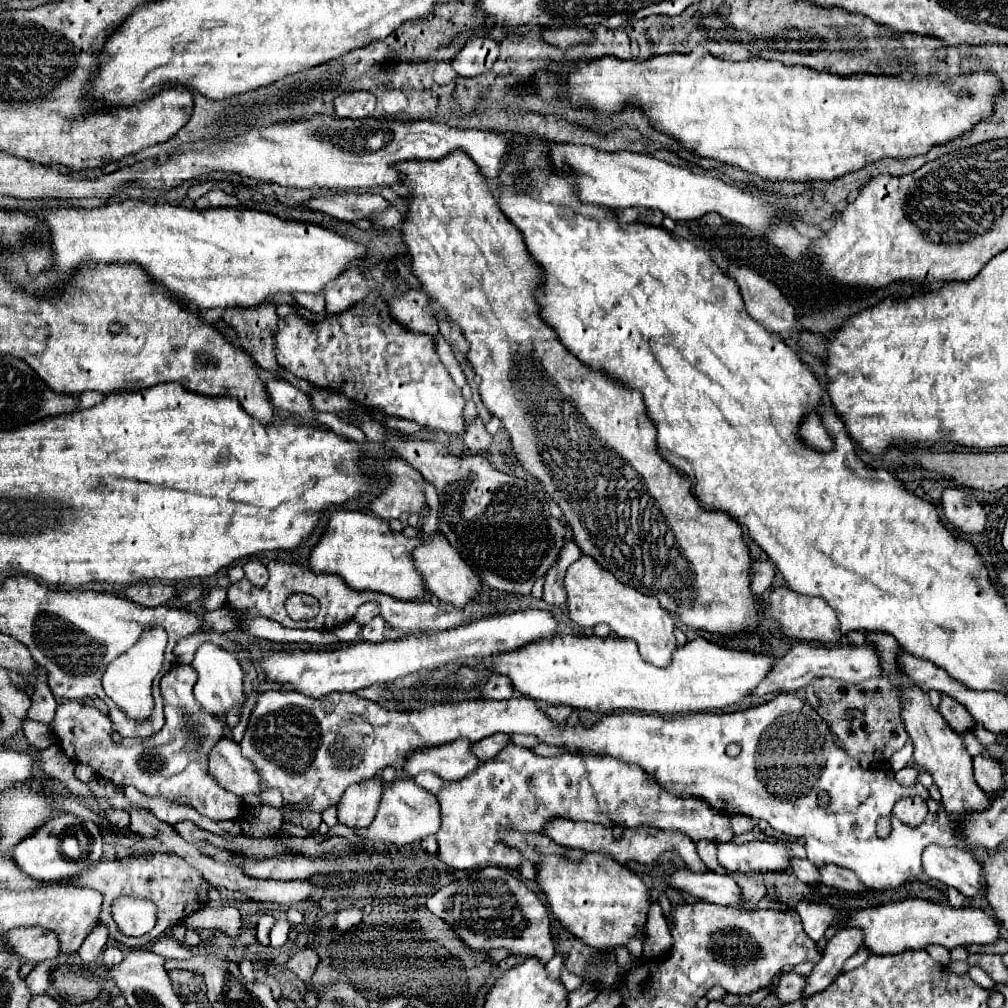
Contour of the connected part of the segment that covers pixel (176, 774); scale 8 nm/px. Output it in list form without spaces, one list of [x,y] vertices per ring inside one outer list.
[[[176,665],[162,677],[166,723],[150,737],[126,739],[114,729],[108,715],[76,701],[58,705],[52,729],[62,751],[74,763],[90,765],[96,775],[112,781],[116,787],[134,785],[144,795],[166,797],[172,801],[186,795],[198,813],[216,821],[236,821],[246,815],[246,803],[208,775],[208,753],[220,739],[224,739],[224,723],[216,715],[206,713],[194,699],[192,689],[196,679],[198,675],[192,665]]]

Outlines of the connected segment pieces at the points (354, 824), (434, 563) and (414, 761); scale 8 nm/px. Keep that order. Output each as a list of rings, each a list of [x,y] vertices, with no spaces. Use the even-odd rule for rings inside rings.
[[[368,779],[366,783],[350,785],[336,803],[338,821],[352,829],[368,827],[376,815],[380,791],[382,783],[378,779]]]
[[[436,535],[436,537],[432,537],[432,541],[418,547],[414,551],[414,559],[416,559],[418,571],[424,575],[426,589],[432,595],[436,595],[440,601],[450,603],[454,607],[464,607],[466,603],[476,601],[476,597],[482,593],[480,573],[476,573],[472,567],[468,567],[468,563],[454,551],[454,547],[450,547],[450,543],[448,543],[448,539],[444,539],[444,535]]]
[[[456,739],[454,743],[422,747],[408,753],[402,769],[408,777],[416,777],[420,771],[432,771],[444,781],[456,781],[474,771],[480,765],[470,751],[468,739]]]

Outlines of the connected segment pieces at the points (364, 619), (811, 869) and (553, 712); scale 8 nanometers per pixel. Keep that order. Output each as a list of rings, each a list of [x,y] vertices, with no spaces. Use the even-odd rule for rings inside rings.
[[[370,601],[370,603],[364,603],[360,609],[358,609],[358,613],[356,613],[356,621],[360,623],[360,625],[366,625],[366,623],[370,623],[374,617],[378,617],[380,615],[380,609],[378,609],[378,603],[376,601]]]
[[[792,859],[792,871],[794,871],[794,875],[796,875],[800,881],[804,881],[804,883],[808,883],[808,885],[818,885],[818,883],[822,883],[816,865],[812,865],[808,859]]]
[[[556,705],[556,707],[548,707],[546,713],[556,721],[566,721],[568,715],[572,713],[572,707],[570,705]]]

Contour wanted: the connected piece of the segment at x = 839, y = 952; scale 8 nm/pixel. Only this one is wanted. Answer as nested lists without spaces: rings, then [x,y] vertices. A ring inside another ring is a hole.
[[[842,929],[838,931],[826,945],[822,959],[814,965],[812,973],[808,975],[804,997],[824,991],[838,975],[844,961],[854,955],[862,947],[862,931],[860,929]]]

